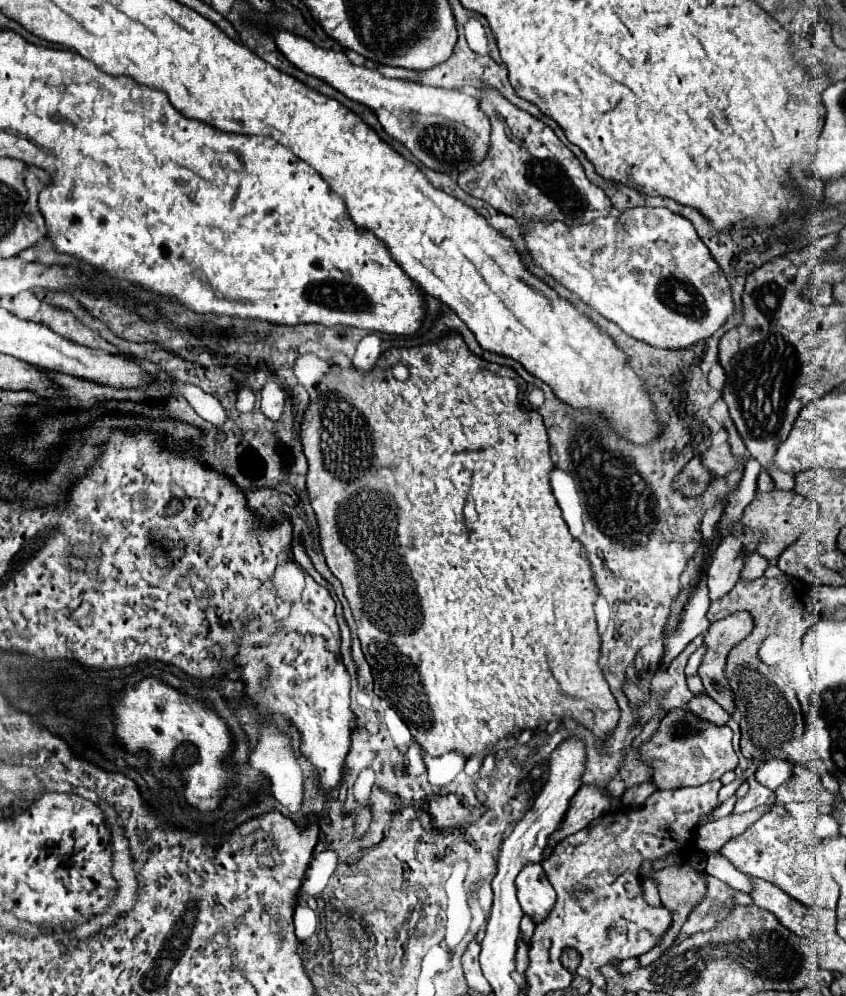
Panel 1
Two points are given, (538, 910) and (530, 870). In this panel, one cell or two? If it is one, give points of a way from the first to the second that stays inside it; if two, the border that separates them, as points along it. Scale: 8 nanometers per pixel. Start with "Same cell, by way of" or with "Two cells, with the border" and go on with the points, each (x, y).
Same cell, by way of (528, 890), (522, 878)

